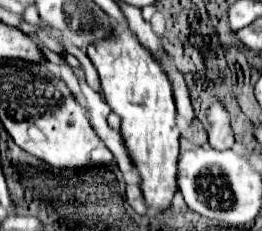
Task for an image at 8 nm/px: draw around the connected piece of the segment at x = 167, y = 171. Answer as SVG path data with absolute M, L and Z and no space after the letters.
M129 29L113 31L113 37L107 37L105 41L87 47L87 55L101 77L103 97L107 105L121 119L121 137L129 151L131 163L141 177L141 191L143 191L145 205L155 211L167 211L171 207L173 195L177 193L175 173L177 173L177 157L179 157L179 129L175 127L175 101L165 71L159 67L159 63L151 57L151 53L139 43L135 33L131 33Z

